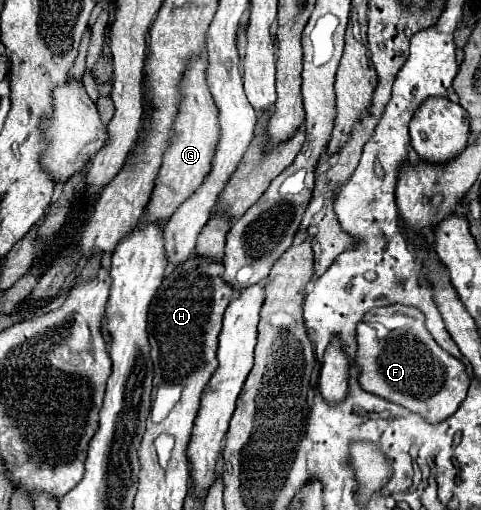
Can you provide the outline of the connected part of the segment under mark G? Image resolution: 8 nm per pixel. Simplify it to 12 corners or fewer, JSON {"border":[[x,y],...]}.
{"border":[[197,57],[145,217],[169,219],[203,183],[219,139]]}

